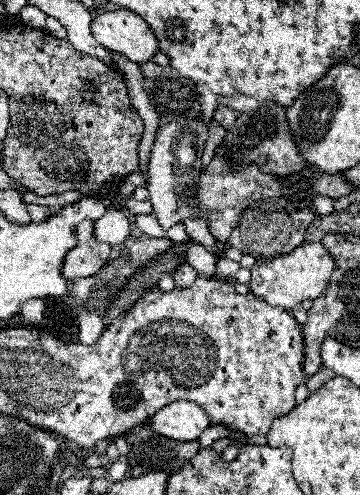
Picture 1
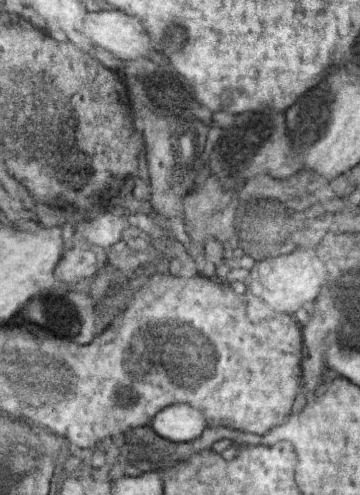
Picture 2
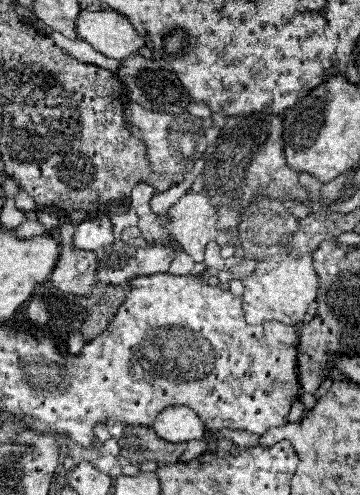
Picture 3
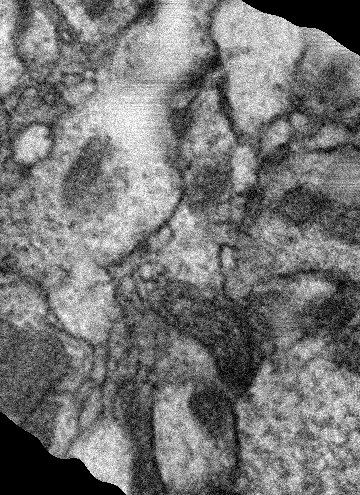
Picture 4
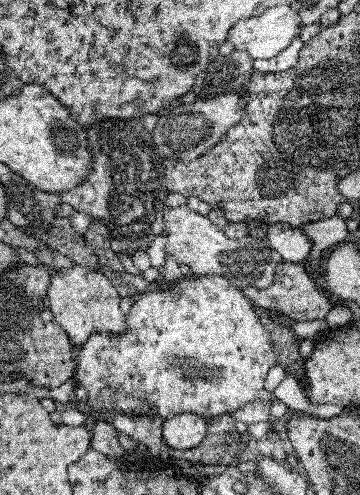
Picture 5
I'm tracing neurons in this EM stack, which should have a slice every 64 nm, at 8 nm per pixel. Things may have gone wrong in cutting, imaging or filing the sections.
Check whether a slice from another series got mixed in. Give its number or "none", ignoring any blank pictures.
none

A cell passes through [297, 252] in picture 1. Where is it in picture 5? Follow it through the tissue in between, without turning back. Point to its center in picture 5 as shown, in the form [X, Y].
[83, 302]

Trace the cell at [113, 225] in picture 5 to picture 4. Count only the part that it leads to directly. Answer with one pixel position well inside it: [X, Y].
[209, 338]

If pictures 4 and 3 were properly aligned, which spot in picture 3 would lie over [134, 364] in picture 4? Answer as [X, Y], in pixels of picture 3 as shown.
[302, 221]

